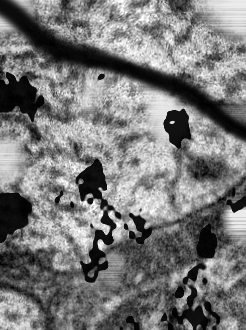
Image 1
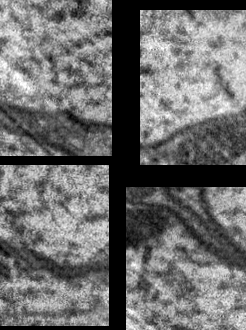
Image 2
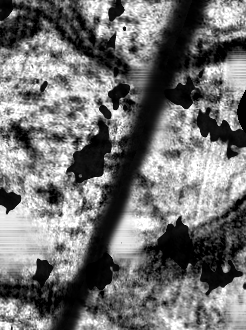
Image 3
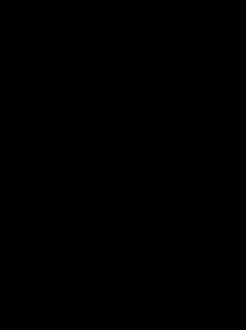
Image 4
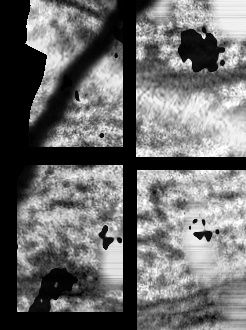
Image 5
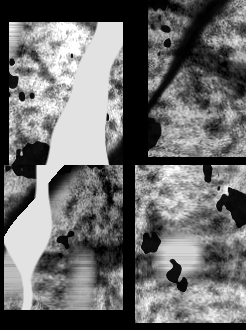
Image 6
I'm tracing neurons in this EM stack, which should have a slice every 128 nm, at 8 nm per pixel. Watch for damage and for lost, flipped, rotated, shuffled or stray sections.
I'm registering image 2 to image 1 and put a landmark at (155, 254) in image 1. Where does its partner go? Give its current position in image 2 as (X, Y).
(217, 135)

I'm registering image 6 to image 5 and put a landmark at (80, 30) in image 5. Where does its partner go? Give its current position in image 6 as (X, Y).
(63, 50)

